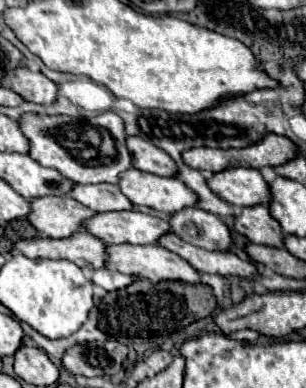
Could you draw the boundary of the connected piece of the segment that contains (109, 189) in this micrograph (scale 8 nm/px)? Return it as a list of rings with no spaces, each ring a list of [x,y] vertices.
[[[75,184],[69,194],[73,200],[85,204],[93,212],[109,210],[131,210],[131,202],[121,194],[115,184]]]

